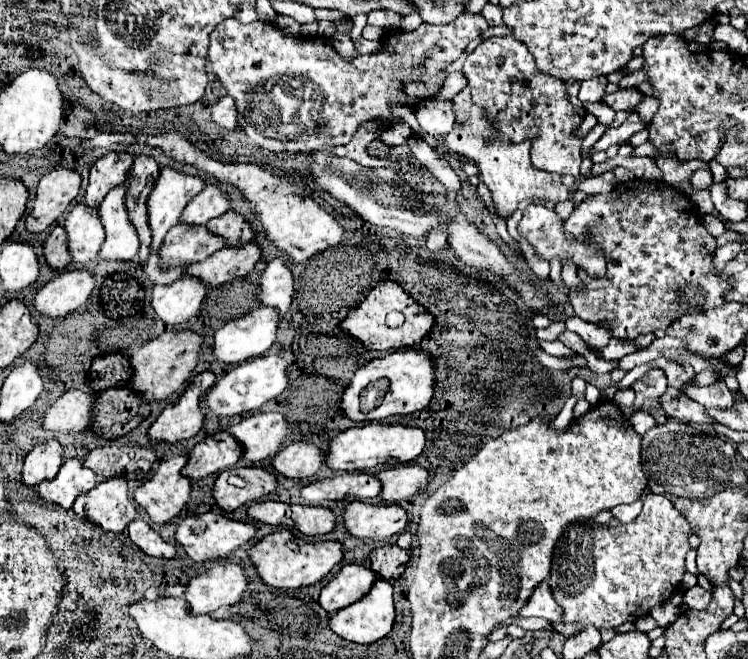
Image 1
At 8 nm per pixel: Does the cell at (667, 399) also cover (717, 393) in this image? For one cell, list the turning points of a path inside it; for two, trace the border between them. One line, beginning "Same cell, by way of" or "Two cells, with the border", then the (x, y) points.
Two cells, with the border (684, 394), (688, 395), (692, 400), (695, 400), (696, 402), (698, 402), (698, 404), (701, 404), (702, 406), (704, 406), (704, 408), (707, 409)

